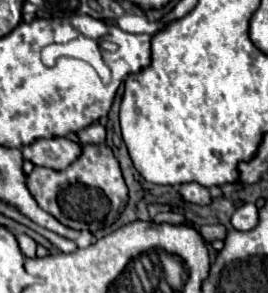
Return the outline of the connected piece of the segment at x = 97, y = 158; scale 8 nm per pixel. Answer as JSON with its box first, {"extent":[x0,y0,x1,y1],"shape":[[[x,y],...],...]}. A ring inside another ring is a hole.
{"extent":[26,143,128,233],"shape":[[[104,143],[84,145],[82,157],[64,171],[34,167],[34,171],[26,177],[26,187],[30,189],[30,195],[38,201],[38,205],[62,225],[78,231],[88,229],[92,233],[102,229],[102,221],[104,225],[114,223],[128,201],[128,189],[122,179],[120,165],[112,149]]]}

